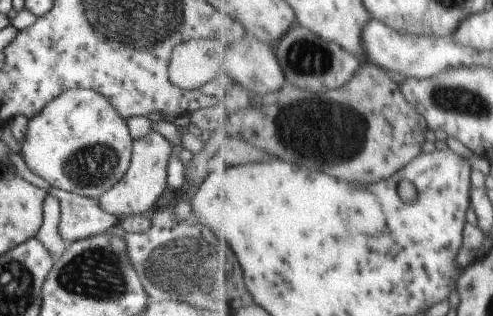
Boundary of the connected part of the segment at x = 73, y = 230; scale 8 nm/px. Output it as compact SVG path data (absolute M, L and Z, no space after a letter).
M53 186L45 189L59 202L58 234L65 243L102 234L118 225L114 215L100 210L98 203L89 197L79 196Z

